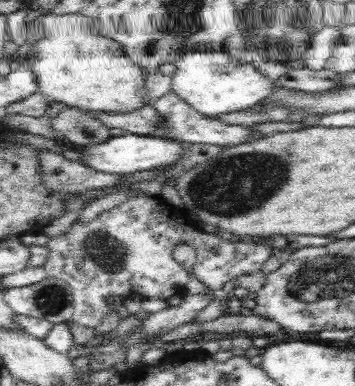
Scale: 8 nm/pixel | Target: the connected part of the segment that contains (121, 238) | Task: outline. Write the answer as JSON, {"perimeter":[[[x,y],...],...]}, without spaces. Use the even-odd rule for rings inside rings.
{"perimeter":[[[141,195],[131,197],[119,206],[101,212],[96,218],[82,224],[73,222],[71,227],[58,236],[49,237],[44,245],[47,258],[40,266],[47,277],[55,277],[69,283],[73,291],[73,321],[86,326],[97,328],[107,314],[117,313],[108,305],[107,298],[114,298],[116,302],[125,305],[125,299],[139,295],[141,299],[168,299],[171,296],[184,293],[184,286],[189,280],[189,273],[173,257],[173,250],[181,244],[190,246],[195,251],[196,263],[192,274],[196,276],[209,290],[220,293],[225,282],[239,276],[247,276],[253,272],[260,272],[261,266],[273,256],[273,247],[265,243],[233,243],[221,239],[219,235],[212,235],[199,230],[195,219],[185,213],[184,208],[173,207],[165,202],[161,196]]]}

